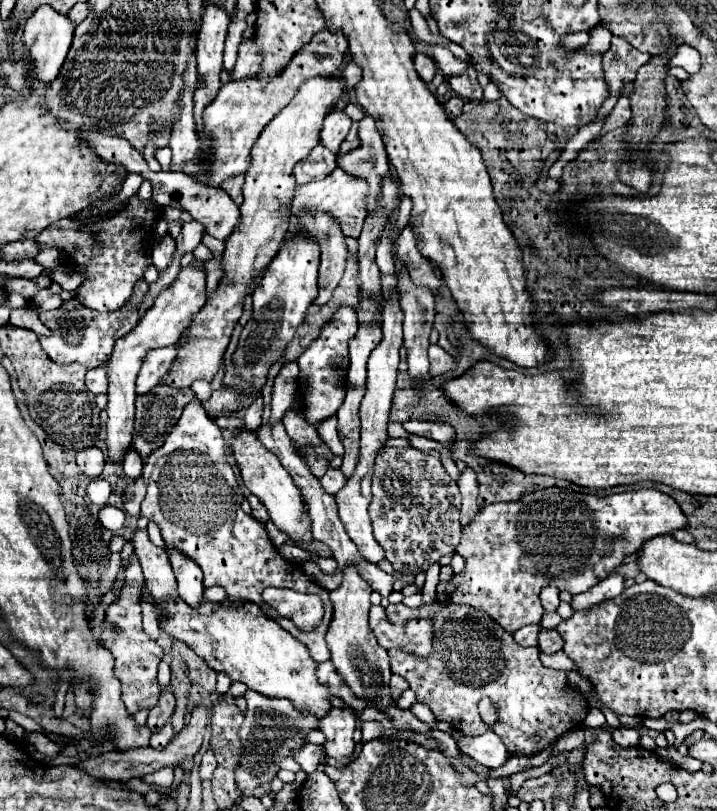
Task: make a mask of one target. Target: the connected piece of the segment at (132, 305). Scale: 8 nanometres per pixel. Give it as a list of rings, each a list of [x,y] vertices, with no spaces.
[[[140,279],[140,283],[136,283],[136,291],[132,293],[132,299],[124,307],[120,307],[120,311],[98,313],[98,311],[92,311],[92,309],[84,307],[84,319],[74,317],[74,311],[68,311],[66,307],[60,307],[60,309],[54,309],[54,311],[42,311],[40,321],[48,329],[54,331],[52,337],[40,337],[42,349],[56,363],[74,363],[74,361],[78,361],[78,363],[86,365],[88,369],[104,365],[112,355],[116,339],[128,335],[138,325],[138,321],[140,321],[138,305],[142,303],[142,297],[146,295],[146,291],[148,291],[148,283],[144,279]]]

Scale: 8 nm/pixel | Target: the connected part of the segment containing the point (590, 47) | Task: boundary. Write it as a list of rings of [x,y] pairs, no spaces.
[[[596,25],[590,29],[592,35],[588,39],[588,43],[584,47],[580,47],[580,51],[592,51],[594,53],[604,53],[610,47],[610,29],[606,25]]]

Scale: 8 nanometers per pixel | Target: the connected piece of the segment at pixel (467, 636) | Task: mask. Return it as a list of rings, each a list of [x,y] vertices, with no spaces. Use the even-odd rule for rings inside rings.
[[[434,601],[432,605],[420,607],[420,609],[408,609],[402,603],[398,605],[388,605],[386,615],[392,623],[406,623],[410,619],[430,619],[436,627],[436,637],[434,637],[434,653],[428,659],[420,659],[414,655],[408,655],[400,649],[390,649],[390,667],[392,673],[404,677],[410,685],[410,689],[418,695],[418,701],[428,705],[432,713],[436,715],[438,721],[448,721],[454,729],[462,731],[464,735],[482,735],[488,729],[492,729],[502,743],[508,747],[508,753],[514,755],[538,755],[552,747],[556,739],[560,739],[566,731],[580,727],[584,717],[588,715],[588,705],[586,697],[582,697],[576,689],[568,687],[566,671],[556,671],[556,669],[546,669],[538,655],[540,651],[536,647],[522,647],[514,641],[510,633],[506,633],[496,621],[486,617],[484,613],[474,611],[472,607],[458,607],[450,601],[438,603]],[[482,697],[490,697],[496,703],[498,709],[498,723],[492,727],[486,727],[478,715],[478,701]]]

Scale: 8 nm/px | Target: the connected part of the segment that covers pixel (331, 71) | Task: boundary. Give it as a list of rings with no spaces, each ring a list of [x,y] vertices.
[[[324,29],[312,39],[312,43],[308,43],[308,47],[302,47],[292,57],[288,67],[284,67],[284,71],[280,71],[280,75],[276,75],[276,79],[266,81],[266,79],[260,79],[260,75],[256,75],[252,79],[224,83],[222,89],[218,91],[216,99],[204,109],[204,129],[214,131],[212,157],[210,157],[210,161],[214,161],[214,163],[210,163],[208,173],[200,173],[198,161],[192,159],[184,165],[184,173],[188,173],[196,181],[200,181],[204,185],[212,185],[212,187],[218,187],[228,177],[246,173],[248,163],[252,161],[250,149],[256,143],[258,135],[264,131],[264,127],[292,101],[298,87],[306,79],[338,75],[338,69],[342,65],[346,51],[348,51],[348,47],[346,47],[344,35],[330,33],[328,29]]]

